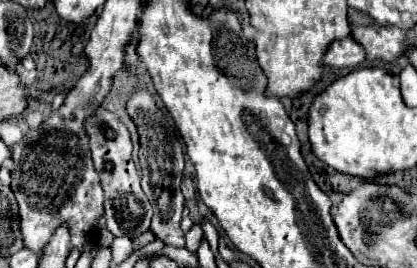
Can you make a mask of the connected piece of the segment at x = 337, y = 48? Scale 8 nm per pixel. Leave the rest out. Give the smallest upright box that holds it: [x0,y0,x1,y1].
[323,37,365,67]

